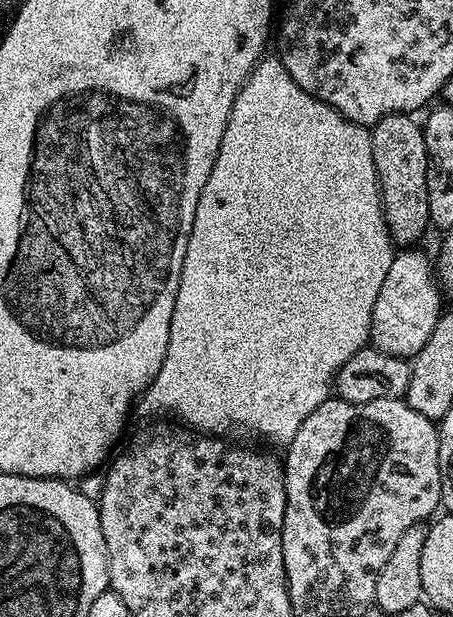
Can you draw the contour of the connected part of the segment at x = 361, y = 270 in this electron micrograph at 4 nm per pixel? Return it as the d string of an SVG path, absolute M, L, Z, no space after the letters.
M268 54L256 61L242 90L238 90L234 98L234 106L226 122L226 134L222 134L222 146L218 146L218 158L198 198L198 210L194 210L194 226L186 242L186 258L182 258L180 285L174 314L170 318L166 358L142 397L142 404L150 411L169 412L180 419L177 421L181 425L201 434L223 437L228 434L224 432L249 432L272 444L287 446L291 444L294 434L298 434L298 426L302 426L302 422L306 422L306 418L310 418L322 402L330 399L336 373L359 348L369 343L376 292L382 290L382 281L390 270L394 255L392 235L388 233L380 201L380 183L374 170L371 137L371 131L365 125L346 119L336 108L306 94L306 90L290 78L279 55Z

